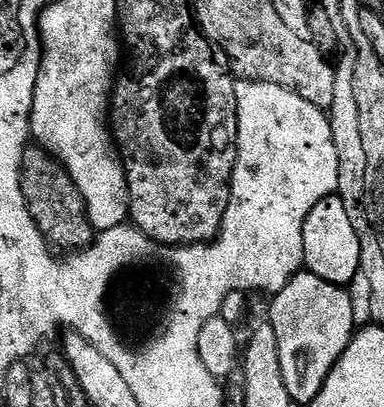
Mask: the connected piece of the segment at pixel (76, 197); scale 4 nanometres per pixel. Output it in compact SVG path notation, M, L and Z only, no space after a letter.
M40 147L26 148L23 155L23 163L21 164L21 190L25 196L27 207L39 227L39 231L54 250L69 249L68 251L84 251L93 244L95 230L89 222L85 200L75 183L75 179L65 170L65 166L56 157L52 157L45 149Z

